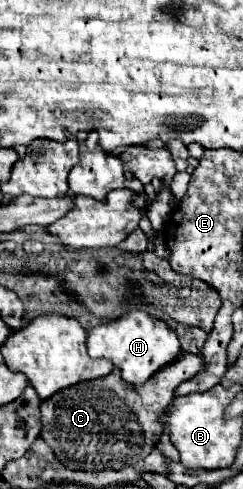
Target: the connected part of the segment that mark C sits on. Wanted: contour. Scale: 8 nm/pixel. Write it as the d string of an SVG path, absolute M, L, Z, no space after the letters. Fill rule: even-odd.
M182 351L176 363L164 365L160 373L154 373L148 383L138 387L122 381L120 371L114 369L106 377L60 389L60 393L42 401L42 439L54 449L56 459L72 471L100 473L136 465L150 455L162 437L162 415L172 401L174 389L200 369L204 369L204 357Z

